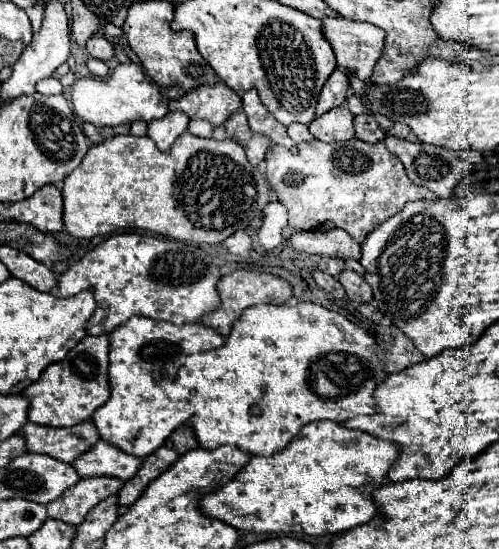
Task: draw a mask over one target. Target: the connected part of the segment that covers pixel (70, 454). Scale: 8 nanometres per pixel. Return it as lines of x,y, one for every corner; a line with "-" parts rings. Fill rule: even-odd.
27,421
19,433
25,437
29,453
49,455
63,463
73,463
99,441
93,421
83,421
73,427
45,427

